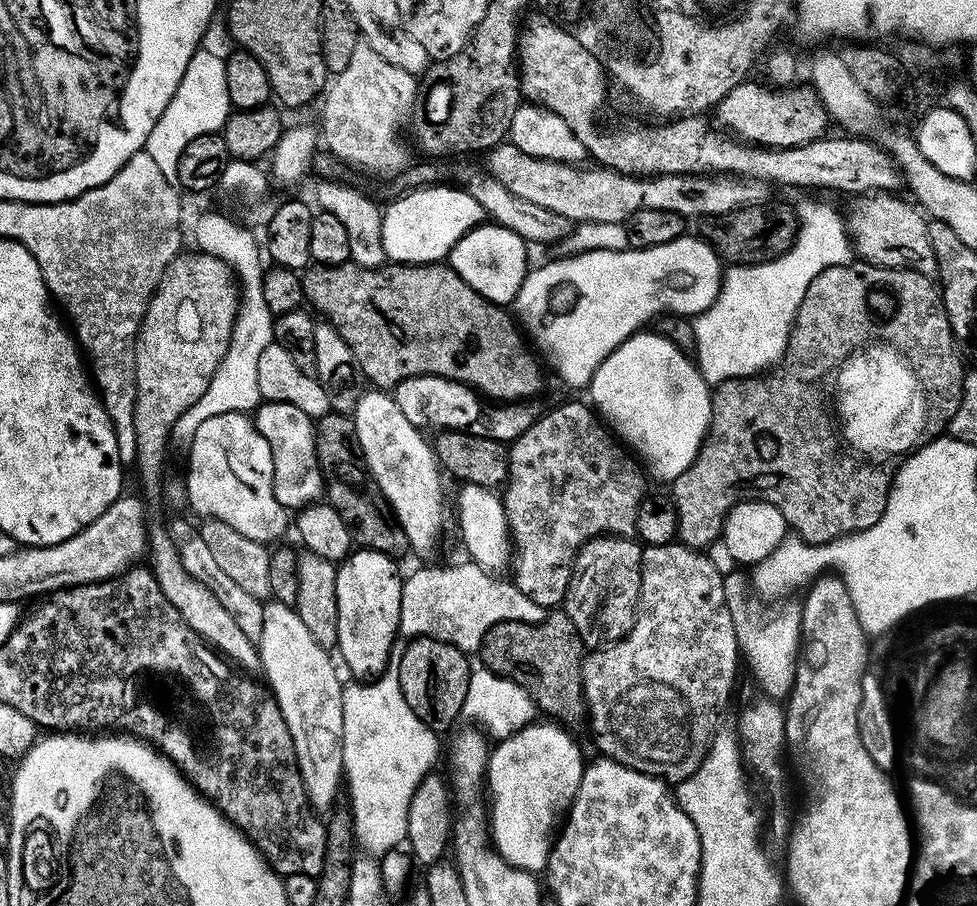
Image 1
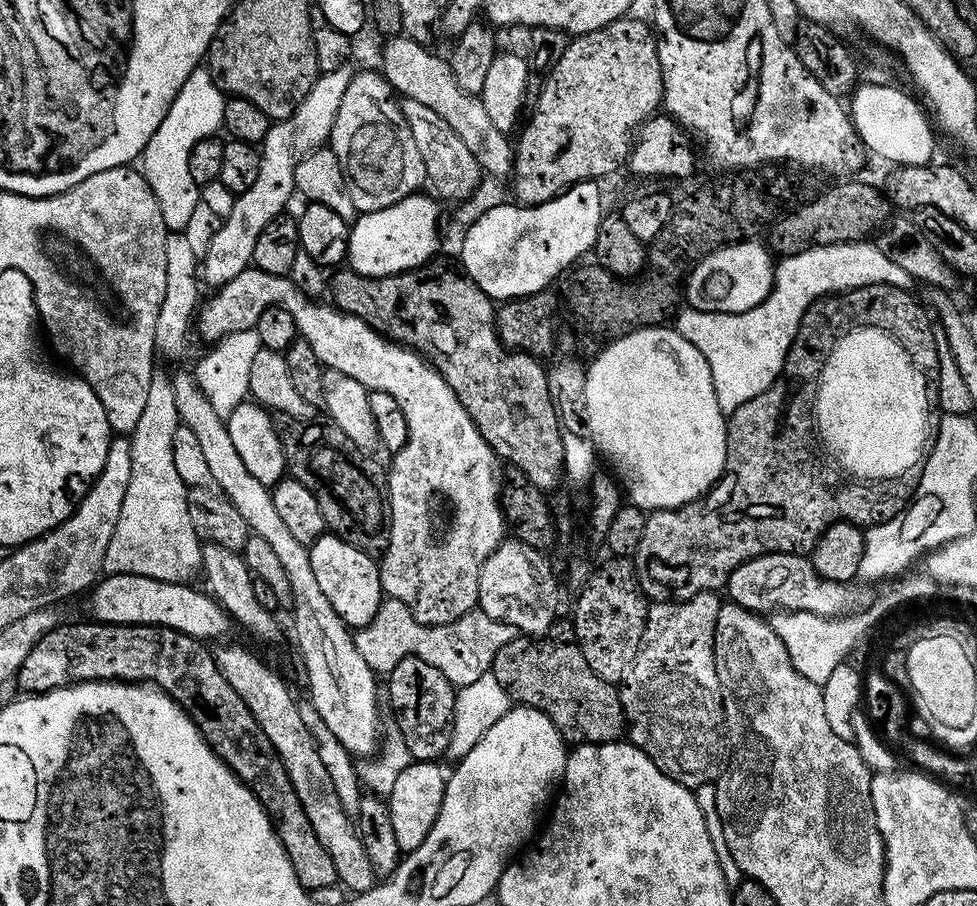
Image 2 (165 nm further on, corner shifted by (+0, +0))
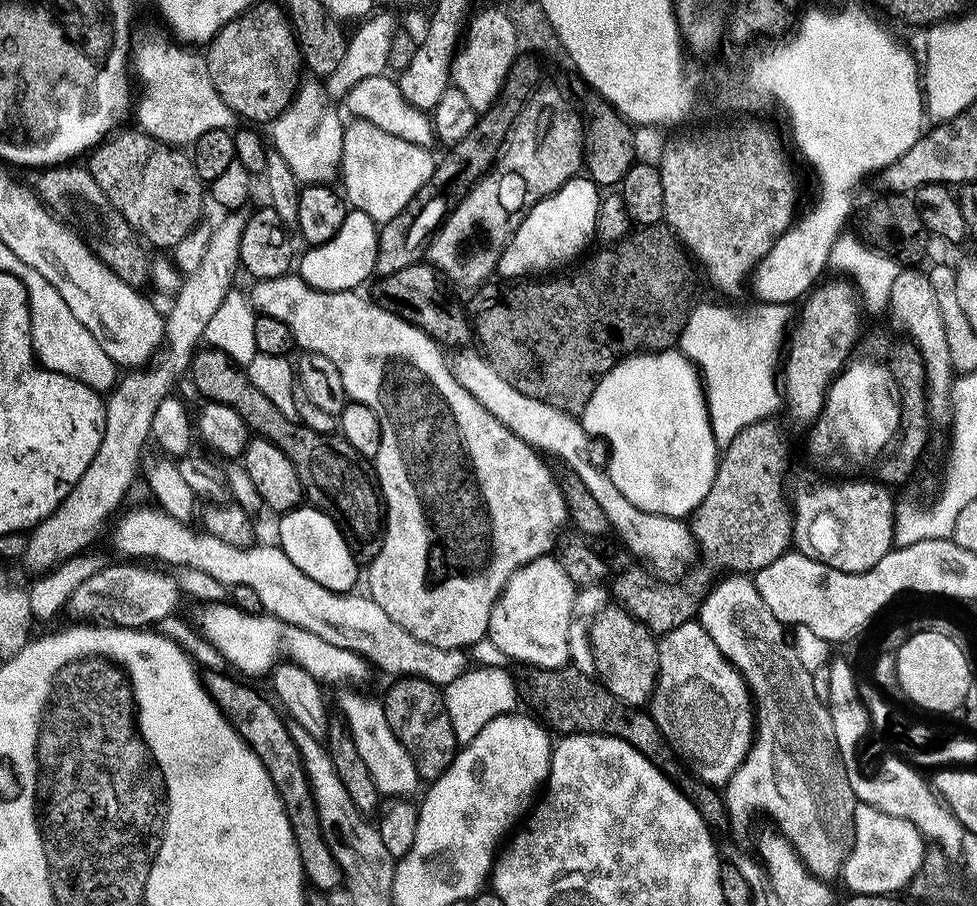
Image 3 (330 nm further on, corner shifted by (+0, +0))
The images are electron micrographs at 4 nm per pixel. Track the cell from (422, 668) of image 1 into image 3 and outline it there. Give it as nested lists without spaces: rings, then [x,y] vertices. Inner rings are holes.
[[[401,676],[391,683],[388,693],[382,696],[386,722],[390,722],[390,730],[394,730],[398,742],[402,742],[410,758],[414,758],[421,781],[434,781],[451,766],[458,751],[441,685],[431,684],[420,676]]]

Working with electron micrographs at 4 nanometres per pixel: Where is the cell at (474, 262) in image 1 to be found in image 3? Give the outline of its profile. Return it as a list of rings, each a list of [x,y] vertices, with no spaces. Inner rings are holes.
[[[577,174],[567,180],[557,192],[550,194],[545,200],[539,200],[526,213],[505,246],[504,253],[496,264],[496,272],[504,275],[501,276],[504,278],[528,278],[533,274],[551,273],[575,261],[596,236],[596,219],[601,199],[601,189],[587,175]]]

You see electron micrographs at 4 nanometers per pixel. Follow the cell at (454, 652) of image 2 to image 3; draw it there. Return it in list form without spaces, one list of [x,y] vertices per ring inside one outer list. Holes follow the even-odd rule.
[[[151,507],[132,508],[117,522],[116,529],[112,532],[112,544],[124,555],[121,557],[139,558],[144,562],[162,560],[166,563],[163,565],[171,566],[176,570],[193,568],[210,574],[218,583],[225,586],[234,584],[250,586],[258,593],[260,607],[267,615],[283,620],[285,624],[293,624],[310,630],[314,634],[318,634],[318,638],[322,638],[334,646],[342,646],[346,650],[357,652],[359,656],[368,661],[369,665],[376,667],[377,664],[382,671],[389,672],[389,677],[392,678],[420,676],[423,680],[429,680],[431,684],[443,686],[454,682],[454,678],[460,677],[464,671],[467,671],[469,664],[466,658],[467,653],[463,649],[442,650],[438,646],[430,646],[426,642],[414,638],[414,634],[402,630],[402,626],[398,626],[398,622],[394,622],[390,618],[390,614],[386,614],[386,610],[382,610],[382,606],[378,606],[378,602],[374,602],[367,594],[356,596],[357,594],[352,592],[331,592],[326,590],[326,586],[318,586],[318,582],[314,582],[314,578],[306,578],[306,574],[302,574],[302,570],[298,570],[298,566],[294,566],[294,562],[290,562],[290,558],[286,558],[284,551],[275,543],[257,543],[251,548],[230,546],[230,542],[222,542],[222,538],[214,538],[200,530],[195,532],[191,528],[193,526],[191,523],[174,518],[159,507]]]

